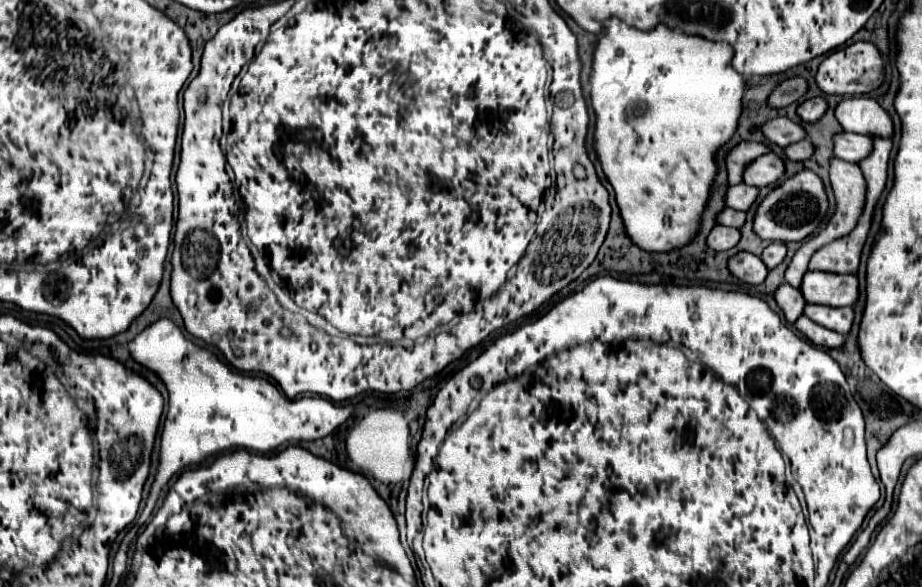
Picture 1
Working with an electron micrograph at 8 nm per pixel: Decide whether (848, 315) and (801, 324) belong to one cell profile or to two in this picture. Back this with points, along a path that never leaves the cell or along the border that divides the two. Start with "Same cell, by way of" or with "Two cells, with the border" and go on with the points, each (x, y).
Two cells, with the border (803, 315), (817, 322), (820, 326), (824, 326), (824, 328), (829, 328), (834, 332), (840, 332), (840, 334), (845, 335)

